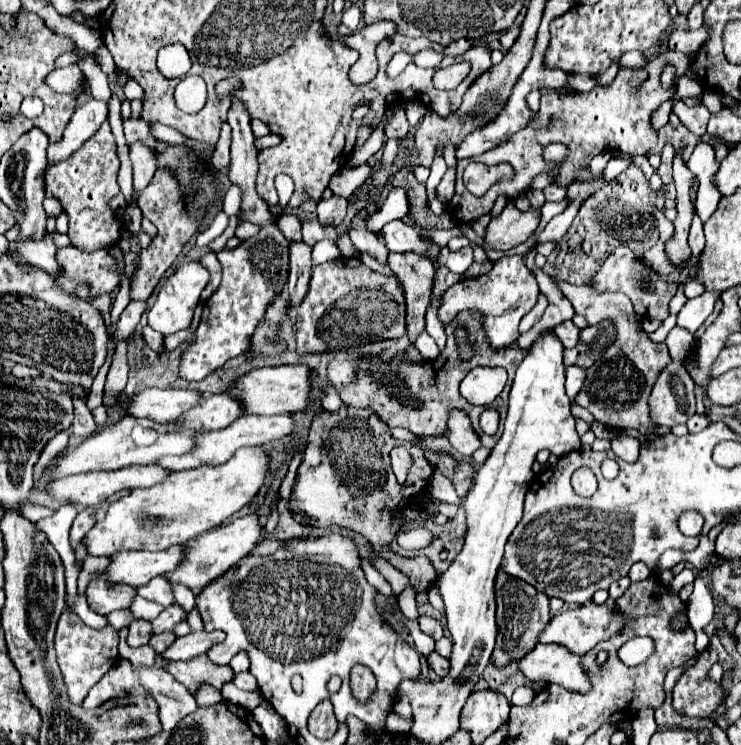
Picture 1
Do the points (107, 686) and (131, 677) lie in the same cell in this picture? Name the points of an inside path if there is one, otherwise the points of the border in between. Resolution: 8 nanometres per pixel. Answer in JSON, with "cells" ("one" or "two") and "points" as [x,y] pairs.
{"cells":"one","points":[[114,693]]}

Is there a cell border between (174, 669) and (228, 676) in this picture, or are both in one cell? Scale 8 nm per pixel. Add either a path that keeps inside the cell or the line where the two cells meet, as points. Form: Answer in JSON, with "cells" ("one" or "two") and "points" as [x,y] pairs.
{"cells":"one","points":[[201,671]]}

